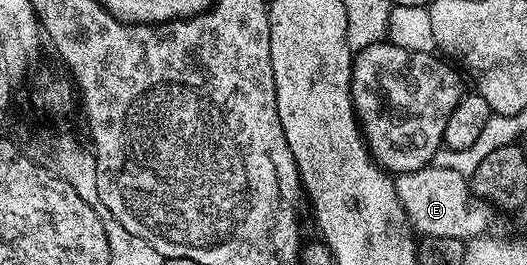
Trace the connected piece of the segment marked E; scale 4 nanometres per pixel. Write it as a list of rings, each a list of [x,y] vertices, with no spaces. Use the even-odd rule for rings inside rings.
[[[429,166],[424,169],[416,169],[412,173],[404,173],[394,179],[394,188],[404,205],[406,215],[410,218],[410,225],[415,232],[422,237],[452,237],[469,241],[487,234],[491,229],[490,222],[496,216],[495,208],[491,207],[480,197],[476,197],[470,189],[470,180],[461,175],[456,169],[444,169],[443,167]]]

